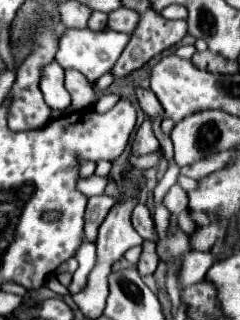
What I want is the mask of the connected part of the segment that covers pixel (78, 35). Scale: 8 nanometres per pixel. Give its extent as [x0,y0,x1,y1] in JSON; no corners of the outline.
[56,28,130,84]

